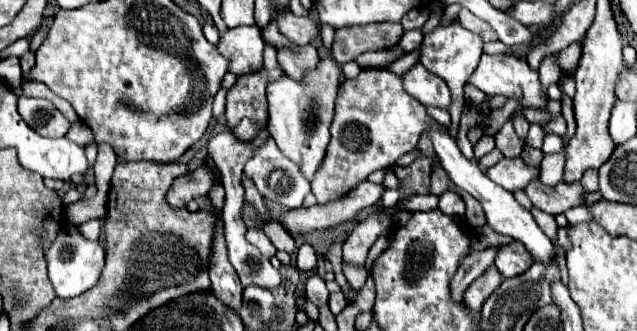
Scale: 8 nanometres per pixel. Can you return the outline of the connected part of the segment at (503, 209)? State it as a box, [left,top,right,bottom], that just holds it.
[426,124,552,264]

